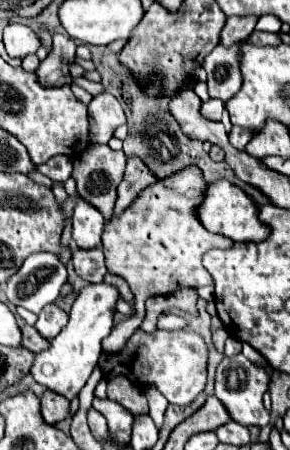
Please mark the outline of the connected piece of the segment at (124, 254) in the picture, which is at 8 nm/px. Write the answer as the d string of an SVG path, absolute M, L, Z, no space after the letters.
M187 166L163 180L147 186L133 204L117 218L111 218L103 230L103 254L109 272L127 280L135 294L135 314L119 322L103 342L103 352L117 354L125 342L141 326L145 316L145 300L157 294L171 294L179 288L213 286L213 276L203 268L201 258L213 248L233 246L231 238L209 232L199 220L199 206L209 184L197 166Z

